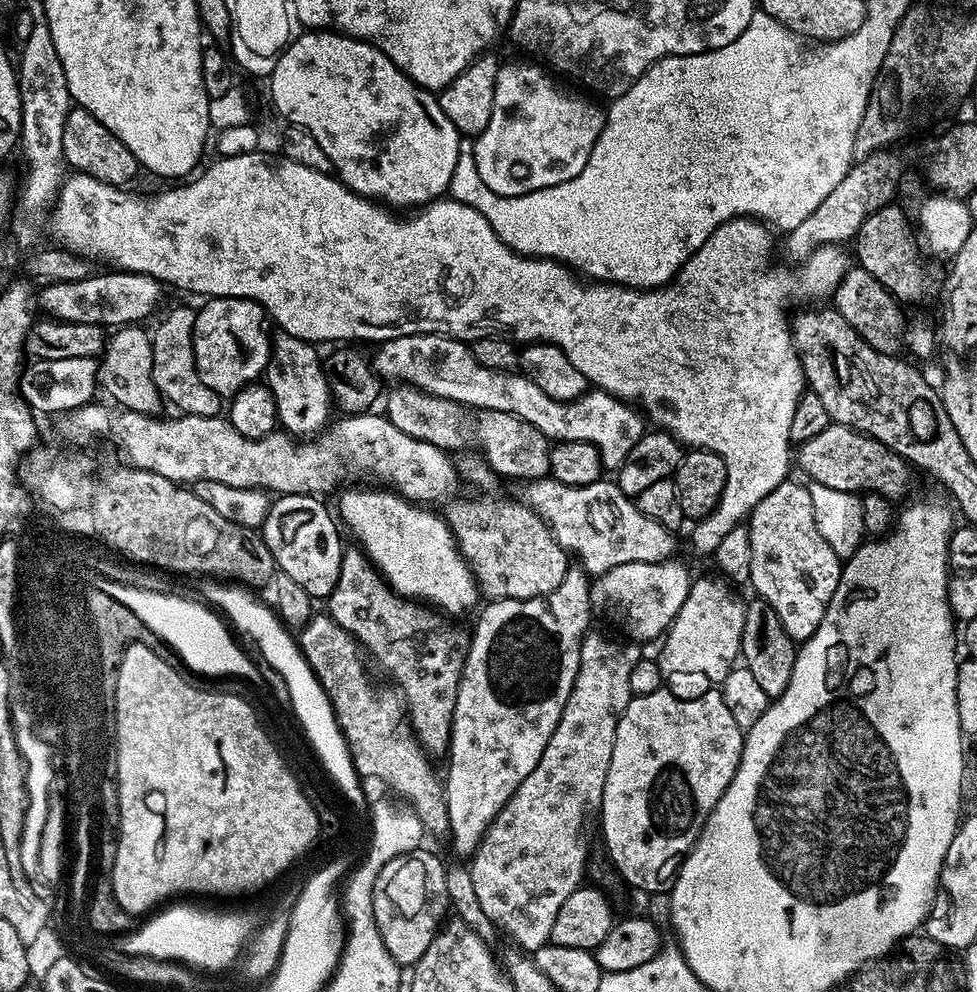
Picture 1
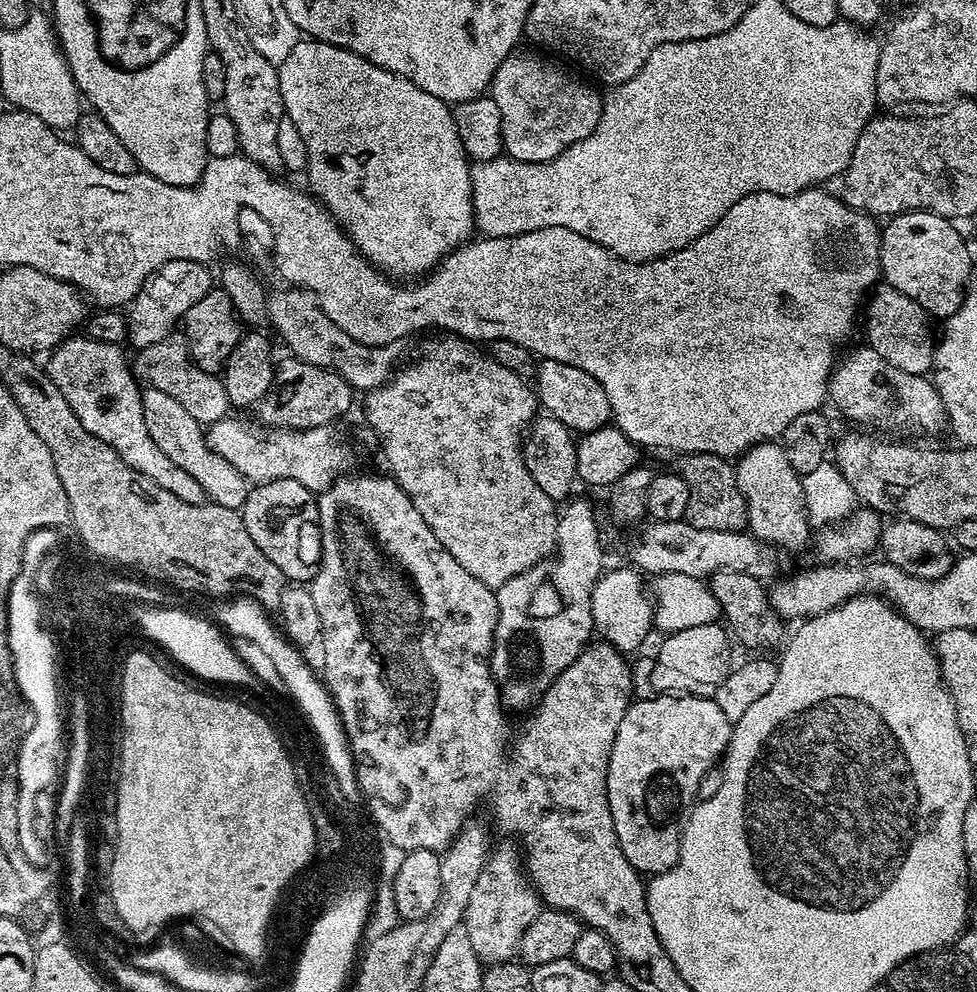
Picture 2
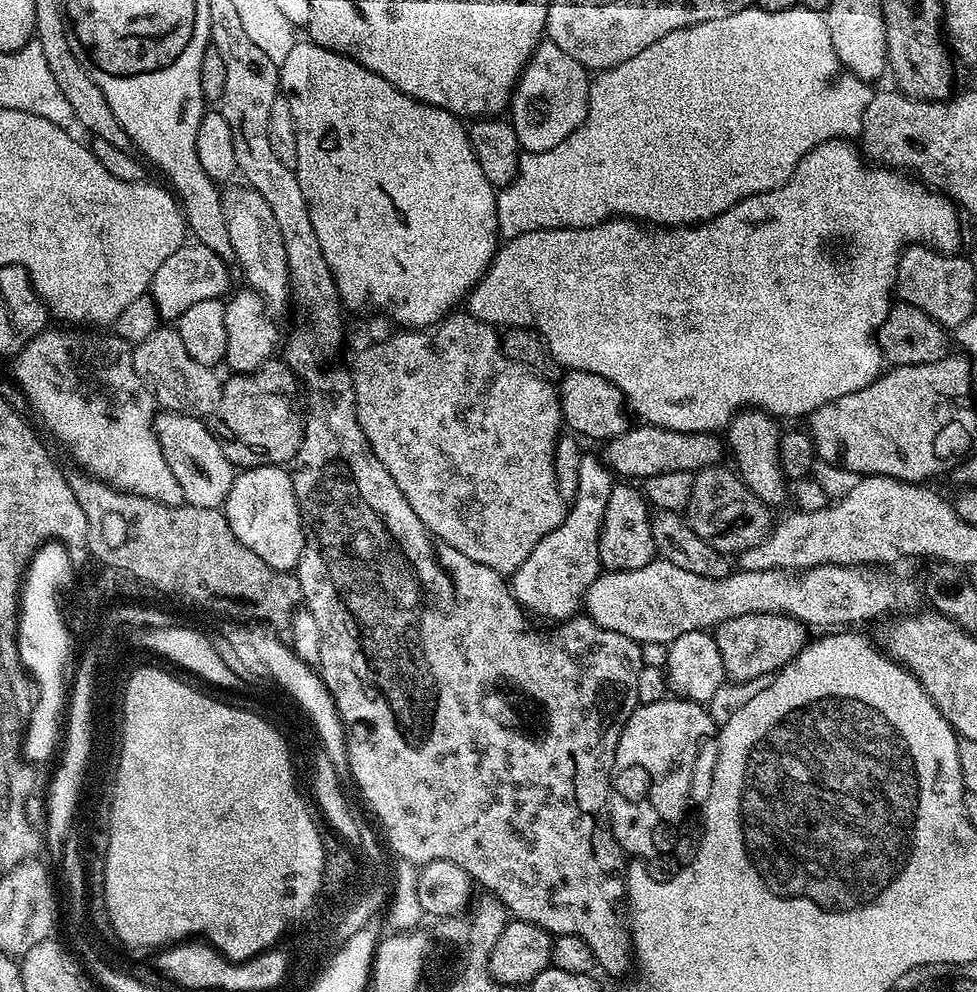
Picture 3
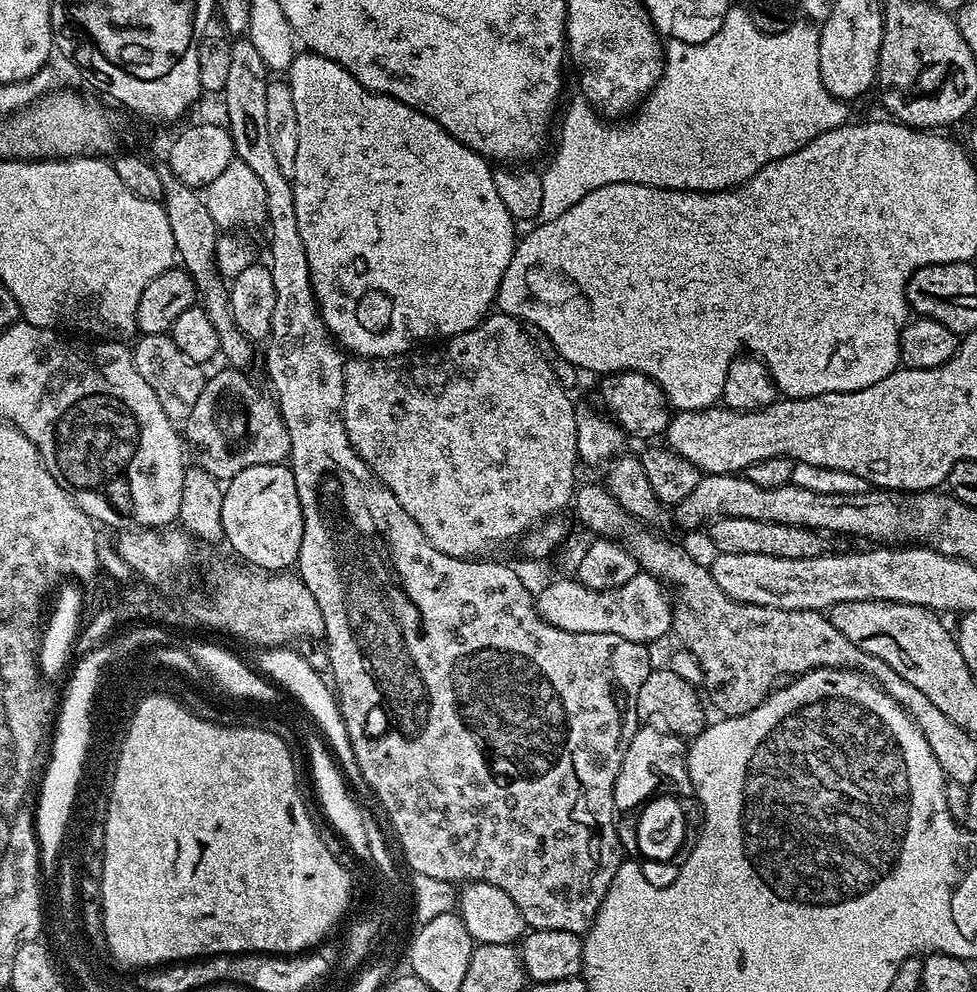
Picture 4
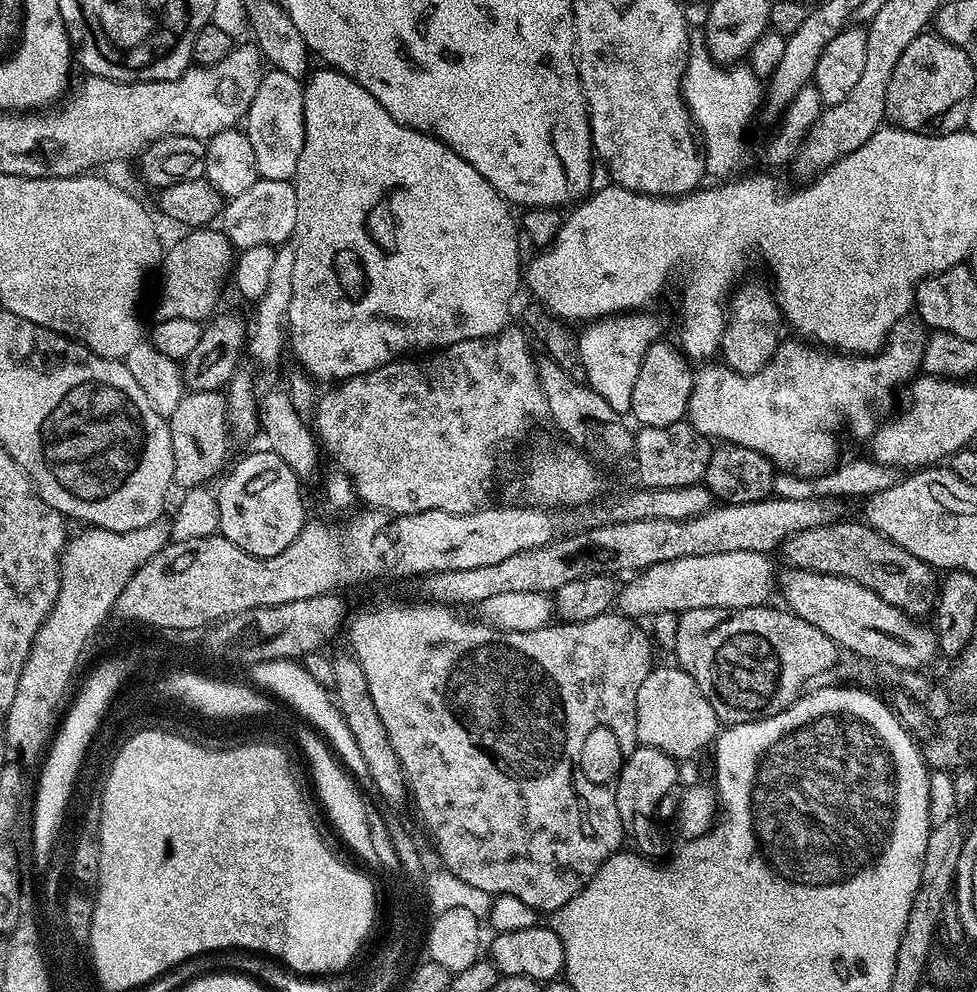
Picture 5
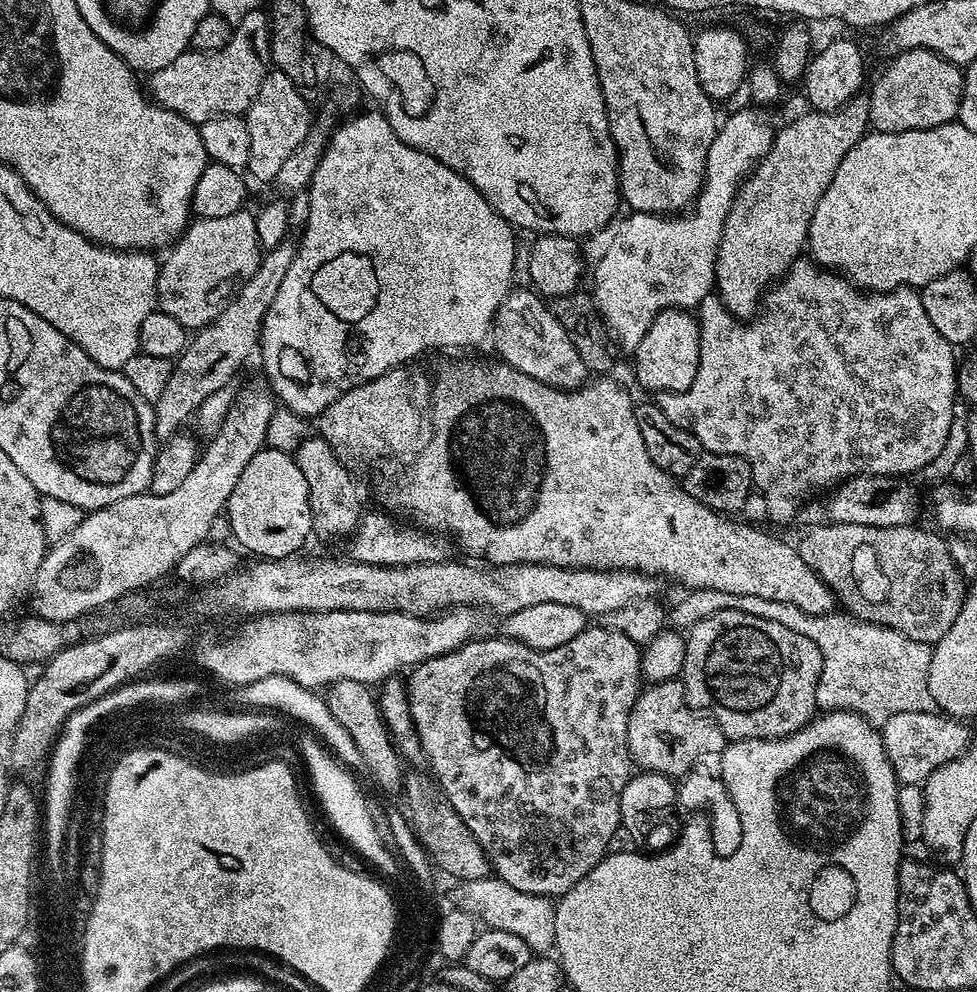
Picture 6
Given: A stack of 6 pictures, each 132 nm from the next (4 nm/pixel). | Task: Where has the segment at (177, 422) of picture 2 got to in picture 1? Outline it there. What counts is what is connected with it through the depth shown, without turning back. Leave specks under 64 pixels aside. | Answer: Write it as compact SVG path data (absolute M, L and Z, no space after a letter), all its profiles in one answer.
M124 326L111 333L104 355L99 361L99 387L109 388L121 409L143 416L161 415L166 401L154 386L152 377L152 337L140 326Z

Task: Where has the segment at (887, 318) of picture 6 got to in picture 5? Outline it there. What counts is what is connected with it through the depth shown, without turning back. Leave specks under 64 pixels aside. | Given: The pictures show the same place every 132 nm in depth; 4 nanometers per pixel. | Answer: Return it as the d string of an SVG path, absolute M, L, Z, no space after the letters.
M905 318L903 320L899 320L897 322L897 324L895 324L895 326L893 326L892 331L889 332L888 342L887 342L886 347L883 350L881 350L873 355L870 355L870 356L854 356L851 354L837 354L835 351L832 351L832 350L825 351L825 349L823 347L813 346L811 343L801 342L799 339L791 338L792 340L786 341L785 344L784 344L784 341L777 343L776 352L770 358L770 362L766 365L766 367L763 368L762 371L755 372L754 374L750 374L749 376L743 376L742 374L738 374L737 372L735 372L734 369L729 368L720 362L709 363L707 366L701 367L701 368L704 368L701 370L701 372L699 369L699 371L697 371L695 373L694 383L692 386L692 397L690 399L688 399L688 414L686 417L687 423L691 424L692 428L694 430L698 430L704 436L711 438L713 441L723 442L726 444L741 444L742 446L746 446L750 450L758 450L760 453L763 454L763 456L767 456L768 459L772 461L773 465L775 465L775 467L777 469L783 470L785 472L796 473L799 476L805 476L805 477L818 476L820 473L827 472L829 469L831 469L833 467L833 465L835 465L837 463L838 457L836 458L836 427L838 427L839 424L843 422L843 420L845 420L845 422L848 423L849 430L852 431L853 434L856 436L864 436L864 438L868 438L868 437L871 437L872 433L876 431L876 429L878 427L878 419L876 420L876 415L878 415L879 412L883 410L883 408L888 408L891 406L892 395L895 394L896 388L901 387L900 389L903 389L905 387L905 385L907 385L909 383L909 381L911 381L913 379L913 377L915 377L917 375L917 373L919 373L921 371L922 367L920 364L922 362L922 354L926 350L926 342L928 341L928 337L929 337L929 333L926 331L924 325L920 323L919 319Z

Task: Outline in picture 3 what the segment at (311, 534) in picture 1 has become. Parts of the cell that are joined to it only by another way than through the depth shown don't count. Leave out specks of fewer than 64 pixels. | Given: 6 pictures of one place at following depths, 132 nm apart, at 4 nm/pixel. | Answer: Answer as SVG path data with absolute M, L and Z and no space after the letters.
M271 464L237 471L222 511L230 530L234 530L234 538L238 538L242 546L254 550L266 566L292 572L299 564L304 549L304 525L300 523L300 507L287 467Z

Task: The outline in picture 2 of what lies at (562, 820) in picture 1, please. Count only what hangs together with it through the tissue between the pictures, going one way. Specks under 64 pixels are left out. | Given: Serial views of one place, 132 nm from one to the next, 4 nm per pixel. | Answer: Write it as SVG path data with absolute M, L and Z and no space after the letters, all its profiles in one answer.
M500 848L497 852L495 849L485 862L482 874L478 874L478 882L470 894L470 906L466 906L462 921L481 965L511 961L519 953L526 926L540 917L541 911L541 898L522 867L521 855L510 848Z

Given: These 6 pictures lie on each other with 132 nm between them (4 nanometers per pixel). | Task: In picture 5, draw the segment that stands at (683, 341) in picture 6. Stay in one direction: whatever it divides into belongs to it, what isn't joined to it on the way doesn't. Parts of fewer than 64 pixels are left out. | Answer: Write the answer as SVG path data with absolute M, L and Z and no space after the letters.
M657 342L650 346L650 350L646 350L646 358L642 358L642 370L638 370L638 378L634 382L630 416L637 420L637 425L645 428L681 423L687 417L688 399L692 397L693 365L675 343L664 343Z

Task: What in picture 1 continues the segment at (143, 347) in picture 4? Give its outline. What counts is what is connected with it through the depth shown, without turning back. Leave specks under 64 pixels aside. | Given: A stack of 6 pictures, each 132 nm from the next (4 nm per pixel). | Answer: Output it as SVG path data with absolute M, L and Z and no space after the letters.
M172 308L164 316L164 321L157 326L152 337L152 377L154 386L158 386L160 395L169 405L177 409L177 413L186 416L219 416L222 412L222 397L202 378L196 369L194 358L194 346L192 335L194 334L194 322L196 321L197 309Z

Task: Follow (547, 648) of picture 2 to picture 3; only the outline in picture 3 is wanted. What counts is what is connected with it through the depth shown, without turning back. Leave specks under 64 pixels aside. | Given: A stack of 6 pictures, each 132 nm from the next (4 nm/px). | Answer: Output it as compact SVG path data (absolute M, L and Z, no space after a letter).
M585 454L576 471L576 499L571 501L570 507L565 511L564 521L554 530L550 530L550 534L546 534L546 538L542 538L542 542L538 542L538 546L534 546L534 550L530 550L530 558L526 558L526 562L522 562L522 566L518 566L518 570L511 573L510 587L514 598L521 608L535 617L537 621L563 622L571 620L581 611L586 590L594 583L597 576L601 575L598 542L606 514L606 501L610 499L613 483L614 473L603 459L599 455Z

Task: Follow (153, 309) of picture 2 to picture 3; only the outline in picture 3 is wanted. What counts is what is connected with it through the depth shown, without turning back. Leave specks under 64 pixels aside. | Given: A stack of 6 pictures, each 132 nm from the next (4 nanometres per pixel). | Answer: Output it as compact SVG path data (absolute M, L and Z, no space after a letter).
M186 242L178 250L174 250L174 254L170 254L170 258L166 258L162 266L158 266L150 289L161 321L175 322L197 302L221 299L229 291L228 267L225 260L218 258L218 254L210 250L210 246Z

